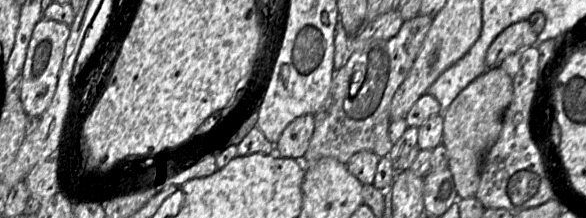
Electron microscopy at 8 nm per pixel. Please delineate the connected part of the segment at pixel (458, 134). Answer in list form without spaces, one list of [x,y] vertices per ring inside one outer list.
[[[500,67],[488,68],[471,82],[442,114],[443,138],[459,199],[475,197],[479,184],[482,161],[497,141],[503,125],[503,115],[513,99],[512,78]]]

